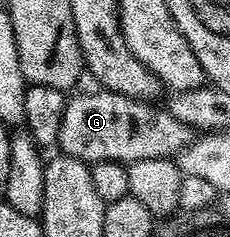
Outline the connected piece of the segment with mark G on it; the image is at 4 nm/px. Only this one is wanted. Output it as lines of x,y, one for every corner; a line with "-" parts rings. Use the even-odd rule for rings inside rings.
97,90
72,97
65,103
59,124
57,147
69,158
86,164
93,162
137,162
142,159
174,158
192,141
195,131
168,114
144,105
139,99

